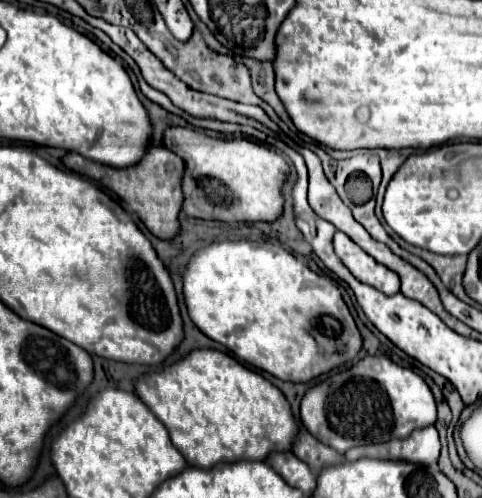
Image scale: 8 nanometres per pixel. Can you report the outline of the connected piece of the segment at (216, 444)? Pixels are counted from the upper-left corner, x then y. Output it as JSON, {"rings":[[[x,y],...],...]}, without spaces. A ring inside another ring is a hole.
{"rings":[[[194,349],[162,371],[144,373],[134,381],[134,389],[194,467],[210,469],[216,463],[240,459],[262,461],[272,451],[290,451],[298,433],[282,391],[216,349]]]}

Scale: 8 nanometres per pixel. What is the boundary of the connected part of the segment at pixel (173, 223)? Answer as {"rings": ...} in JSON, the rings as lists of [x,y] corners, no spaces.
{"rings":[[[148,145],[144,151],[144,157],[132,165],[132,167],[110,167],[104,165],[104,187],[114,191],[146,225],[146,229],[160,237],[160,239],[172,239],[178,235],[178,213],[182,205],[182,189],[180,189],[180,177],[184,171],[184,161],[166,147]]]}

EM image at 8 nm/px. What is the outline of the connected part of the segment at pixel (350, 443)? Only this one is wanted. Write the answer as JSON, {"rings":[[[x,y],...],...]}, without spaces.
{"rings":[[[366,355],[352,367],[332,369],[324,379],[310,387],[300,403],[300,421],[316,439],[344,455],[344,451],[350,447],[382,443],[394,437],[406,437],[418,427],[432,425],[436,421],[436,401],[426,381],[414,371],[392,363],[384,355]]]}

